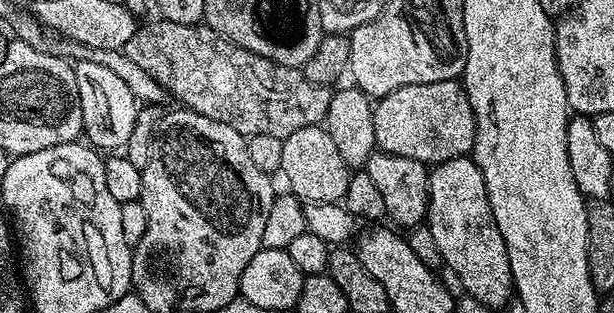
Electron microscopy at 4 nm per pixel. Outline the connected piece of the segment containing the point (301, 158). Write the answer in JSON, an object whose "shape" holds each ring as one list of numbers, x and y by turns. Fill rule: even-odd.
{"shape":[[323,126,298,129,287,136,282,145,280,171,288,182,287,190,304,203,340,203,346,193,350,169]]}

